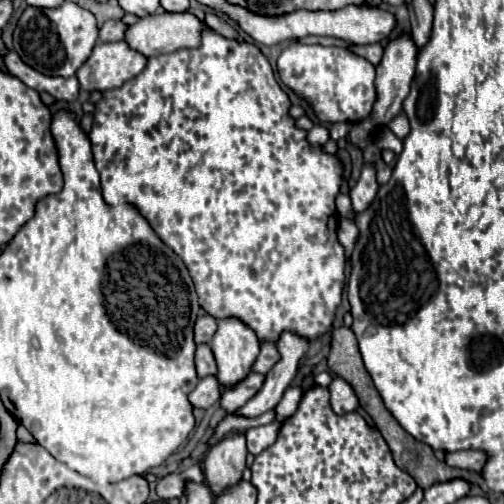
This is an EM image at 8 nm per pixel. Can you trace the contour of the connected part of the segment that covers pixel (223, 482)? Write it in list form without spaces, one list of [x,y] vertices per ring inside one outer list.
[[[243,435],[229,437],[209,449],[209,455],[205,459],[205,477],[213,497],[221,495],[227,487],[233,487],[241,481],[245,457],[247,447]]]

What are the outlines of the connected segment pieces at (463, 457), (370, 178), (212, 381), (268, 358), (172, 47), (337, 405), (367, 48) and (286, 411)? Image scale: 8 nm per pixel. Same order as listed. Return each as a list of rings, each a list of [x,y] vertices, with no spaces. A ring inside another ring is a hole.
[[[451,451],[451,453],[445,453],[447,465],[467,469],[467,471],[481,471],[485,461],[487,461],[487,455],[483,451]]]
[[[367,163],[367,165],[363,165],[363,171],[361,171],[361,177],[359,177],[357,185],[351,189],[353,209],[355,211],[365,211],[371,205],[371,201],[375,199],[377,189],[379,189],[379,183],[377,183],[375,165]]]
[[[209,375],[209,377],[203,377],[197,387],[189,393],[189,401],[193,407],[201,407],[201,409],[207,409],[211,405],[215,405],[221,397],[221,391],[219,391],[219,381],[217,377]]]
[[[263,343],[263,345],[261,345],[261,353],[259,353],[259,357],[257,357],[255,365],[253,365],[253,371],[267,375],[269,369],[271,369],[277,361],[279,361],[279,351],[277,351],[277,347],[271,345],[271,343]]]
[[[159,13],[129,25],[125,41],[145,57],[173,53],[183,47],[199,47],[205,25],[191,13]]]
[[[341,377],[333,379],[333,383],[329,385],[329,393],[331,393],[331,407],[337,415],[351,413],[359,407],[359,401],[357,401],[351,385],[347,381],[343,381]]]
[[[375,43],[375,45],[353,45],[351,51],[355,51],[355,53],[361,55],[361,57],[365,57],[365,59],[371,61],[375,67],[379,65],[379,61],[381,61],[381,57],[383,57],[383,47],[381,47],[379,43]]]
[[[289,387],[289,389],[285,391],[281,403],[279,403],[277,409],[275,409],[275,411],[277,411],[277,421],[289,419],[289,417],[295,413],[295,409],[297,409],[299,399],[301,399],[301,389],[299,389],[299,387]]]

